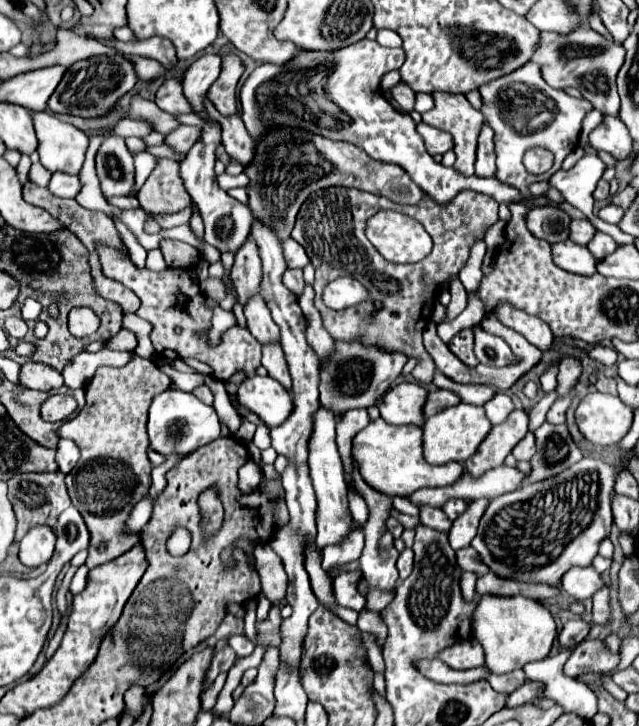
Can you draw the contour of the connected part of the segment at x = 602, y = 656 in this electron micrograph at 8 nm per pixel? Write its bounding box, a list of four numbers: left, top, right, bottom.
[563,640,619,676]

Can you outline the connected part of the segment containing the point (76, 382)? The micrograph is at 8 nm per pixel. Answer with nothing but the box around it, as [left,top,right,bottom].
[63,348,129,390]

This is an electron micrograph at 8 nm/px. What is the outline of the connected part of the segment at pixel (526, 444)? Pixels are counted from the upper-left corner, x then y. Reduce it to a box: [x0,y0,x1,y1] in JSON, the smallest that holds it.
[511,432,535,460]

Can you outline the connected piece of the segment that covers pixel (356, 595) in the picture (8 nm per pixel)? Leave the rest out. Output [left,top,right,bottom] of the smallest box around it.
[333,570,365,612]

